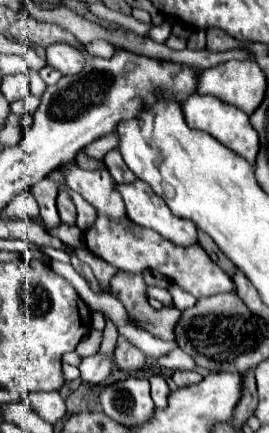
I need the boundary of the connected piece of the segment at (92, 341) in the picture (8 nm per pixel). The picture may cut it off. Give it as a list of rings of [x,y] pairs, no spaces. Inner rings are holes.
[[[91,330],[89,336],[87,336],[85,340],[81,340],[81,344],[77,346],[75,351],[79,356],[83,356],[83,358],[85,358],[85,356],[93,356],[93,354],[97,354],[99,344],[101,344],[101,332]]]

